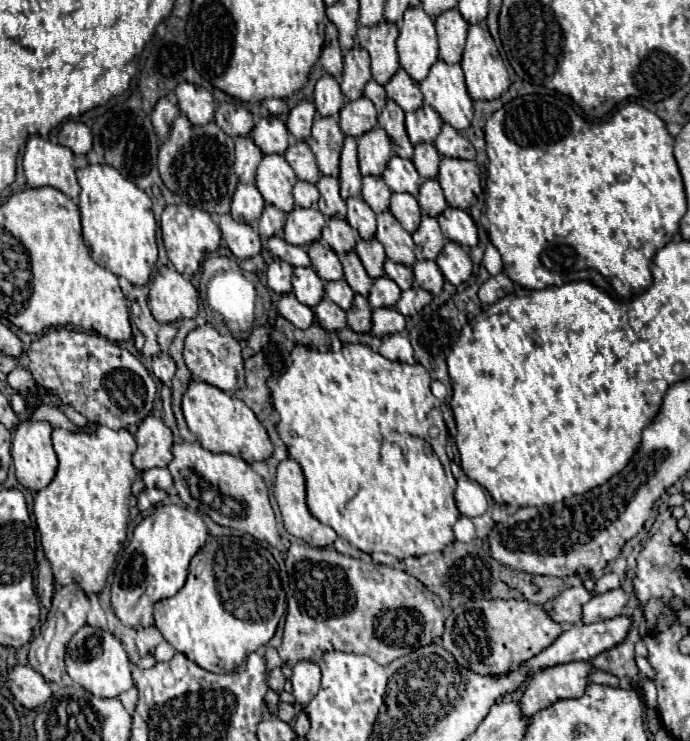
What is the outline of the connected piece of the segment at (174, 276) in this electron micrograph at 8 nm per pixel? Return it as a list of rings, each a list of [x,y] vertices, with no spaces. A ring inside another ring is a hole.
[[[173,264],[159,266],[149,286],[149,304],[157,322],[177,322],[193,318],[199,308],[195,286],[181,276]]]

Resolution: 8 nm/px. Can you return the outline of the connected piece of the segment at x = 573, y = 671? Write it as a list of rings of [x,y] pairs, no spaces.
[[[567,662],[533,674],[527,682],[523,698],[519,700],[523,714],[533,716],[557,700],[581,698],[585,694],[585,688],[591,684],[591,668],[591,662]]]

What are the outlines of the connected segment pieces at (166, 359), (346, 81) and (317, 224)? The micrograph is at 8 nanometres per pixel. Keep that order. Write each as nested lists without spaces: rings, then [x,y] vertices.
[[[161,352],[159,356],[153,358],[153,374],[163,382],[169,384],[173,374],[175,374],[175,362],[167,352]]]
[[[353,46],[343,54],[343,76],[341,90],[347,100],[355,100],[363,94],[363,86],[371,80],[369,54],[361,46]]]
[[[295,206],[291,212],[287,212],[287,220],[283,226],[283,238],[289,240],[289,244],[305,246],[309,244],[309,240],[321,238],[321,228],[325,224],[327,220],[325,216],[321,216],[319,210]]]

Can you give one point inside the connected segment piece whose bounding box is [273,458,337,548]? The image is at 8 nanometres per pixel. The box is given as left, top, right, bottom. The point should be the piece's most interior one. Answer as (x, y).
(289, 489)

